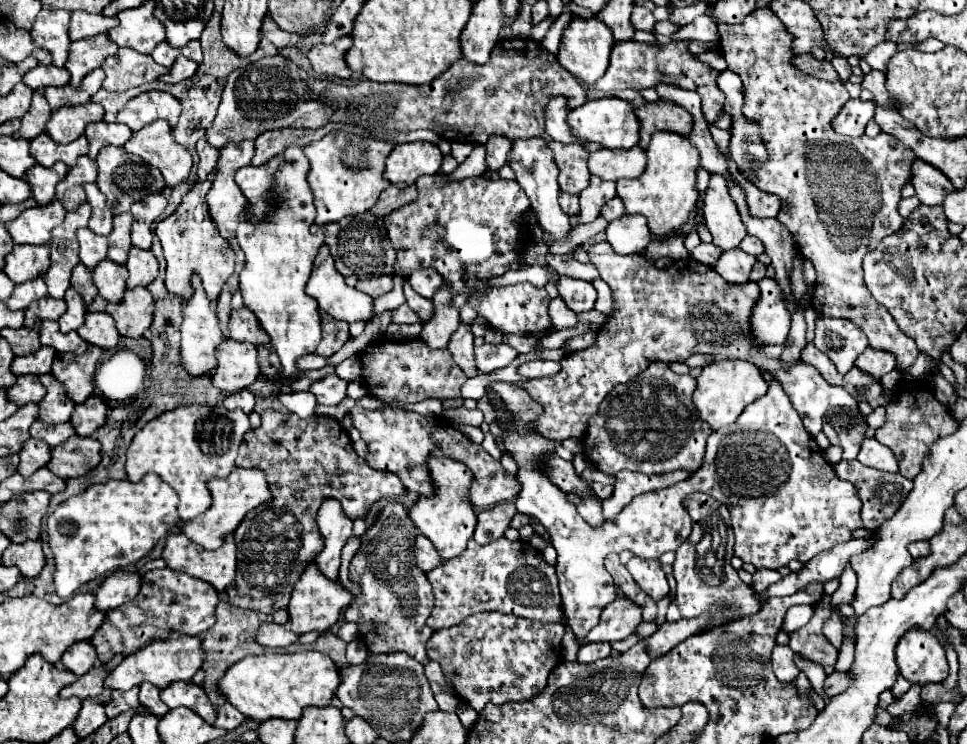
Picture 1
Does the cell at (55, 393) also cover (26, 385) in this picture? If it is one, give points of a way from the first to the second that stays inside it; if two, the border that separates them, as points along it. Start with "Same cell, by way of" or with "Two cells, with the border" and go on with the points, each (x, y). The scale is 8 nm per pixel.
Two cells, with the border (38, 403), (42, 401), (44, 395), (46, 394), (46, 387), (44, 387), (44, 385), (40, 383), (39, 376)

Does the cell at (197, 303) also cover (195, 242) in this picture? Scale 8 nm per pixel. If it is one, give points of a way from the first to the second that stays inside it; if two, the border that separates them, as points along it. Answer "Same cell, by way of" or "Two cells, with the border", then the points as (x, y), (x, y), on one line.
Two cells, with the border (182, 301), (190, 297), (191, 278), (194, 273), (197, 273), (202, 278), (203, 288), (206, 290), (207, 296), (216, 302)

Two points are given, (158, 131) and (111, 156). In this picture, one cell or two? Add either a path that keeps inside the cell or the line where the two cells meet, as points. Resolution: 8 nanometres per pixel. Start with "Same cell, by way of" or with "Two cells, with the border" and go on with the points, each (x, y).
Two cells, with the border (123, 146), (128, 153), (139, 155), (152, 167), (159, 169), (168, 189)

